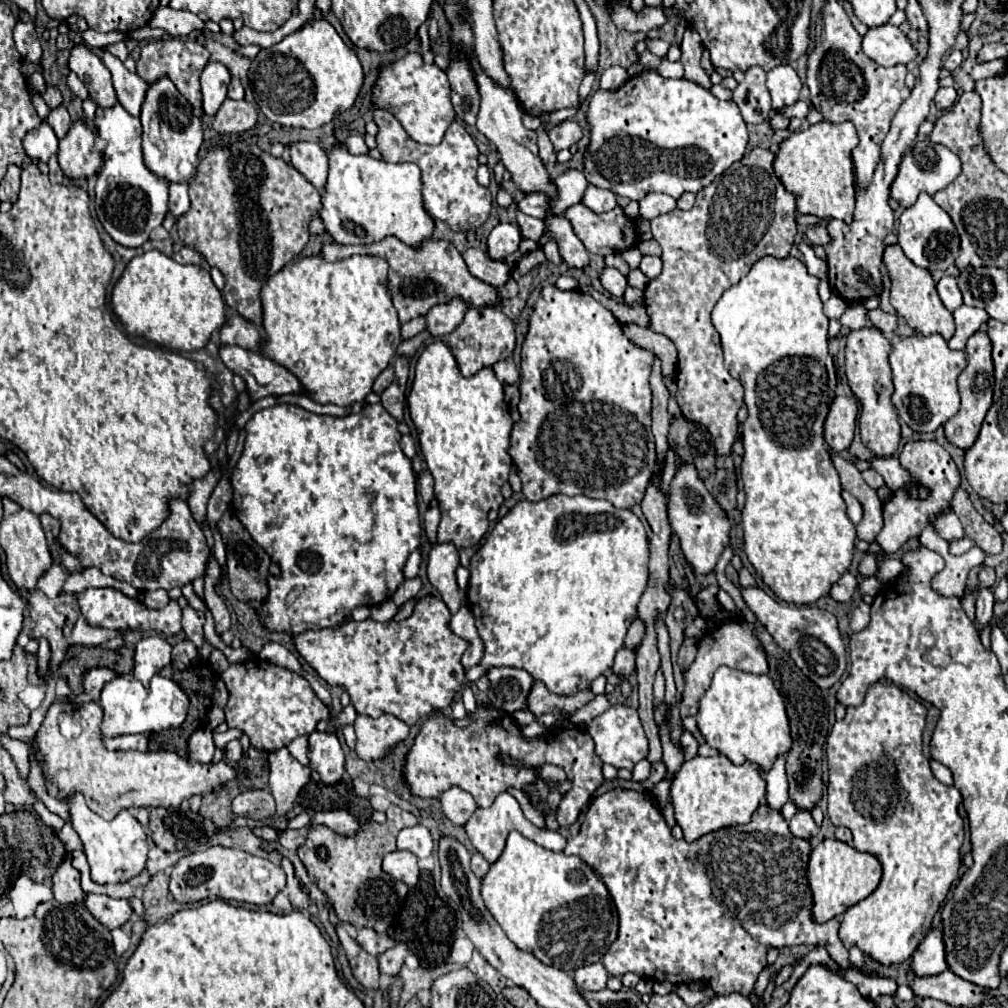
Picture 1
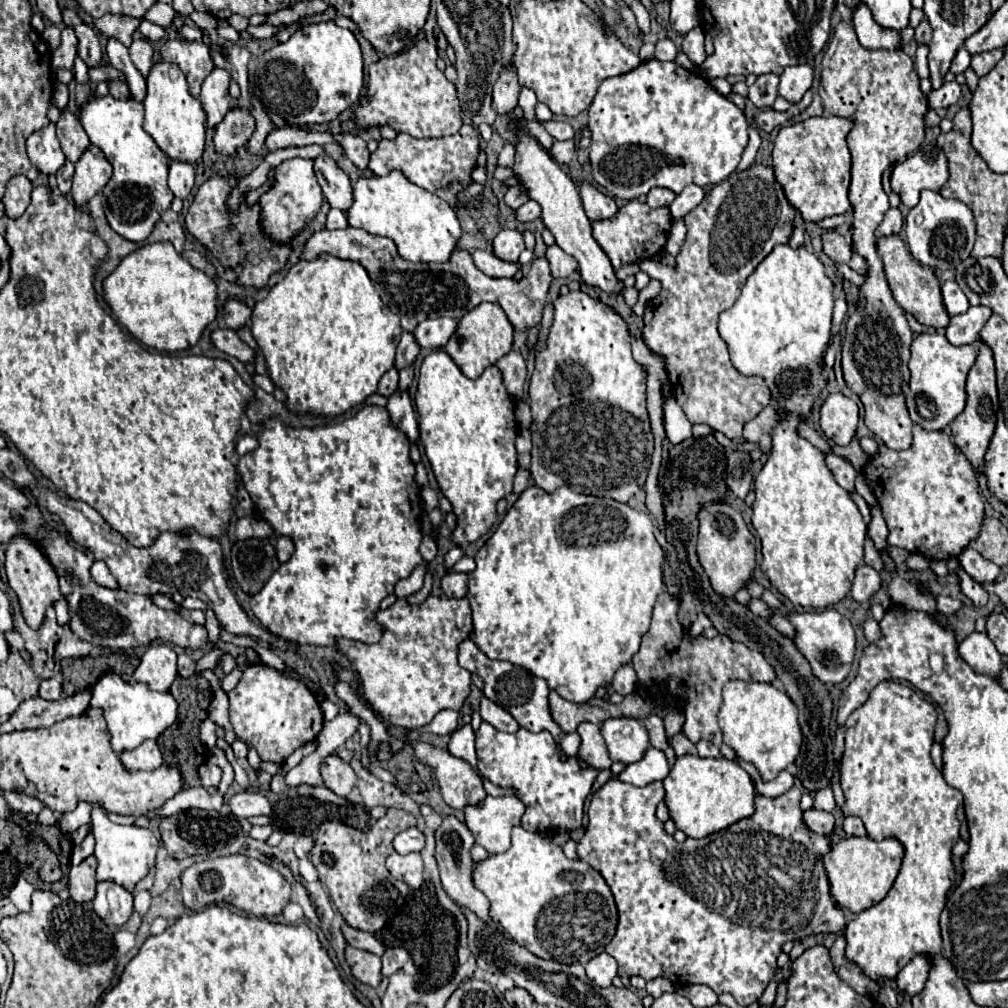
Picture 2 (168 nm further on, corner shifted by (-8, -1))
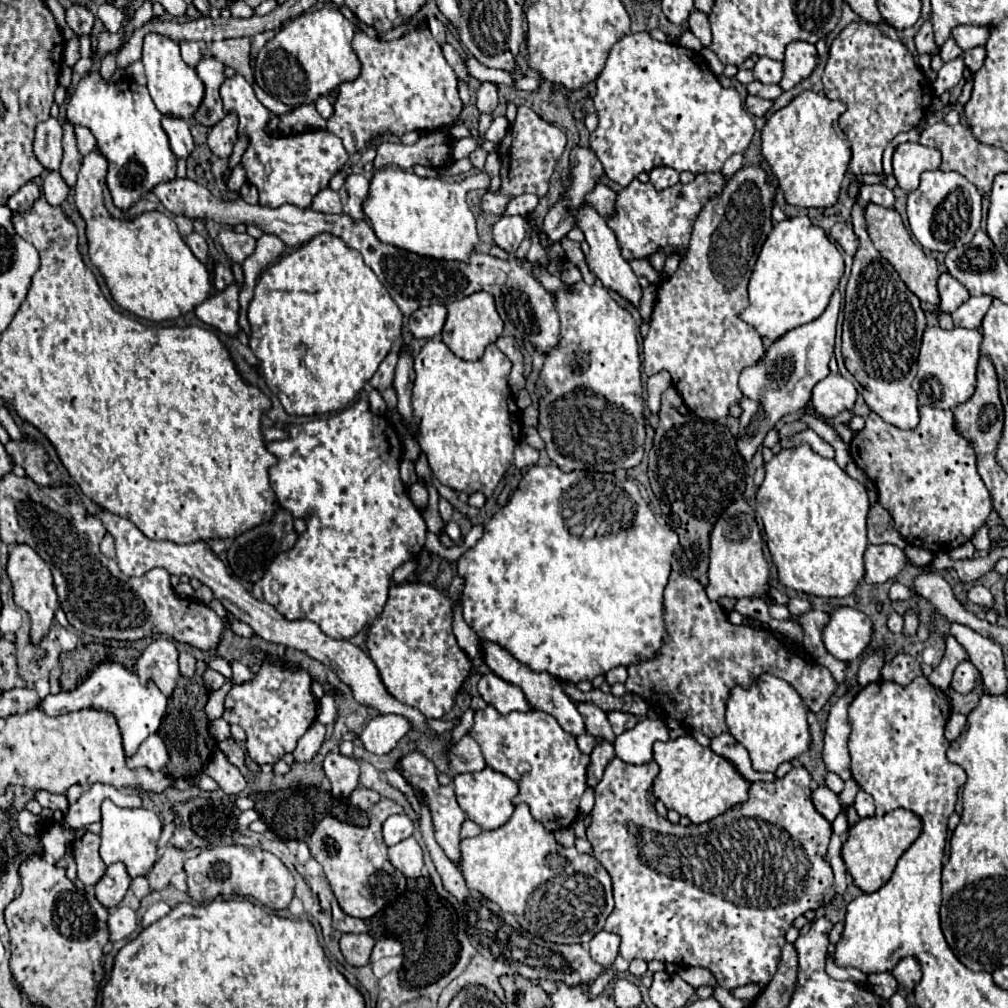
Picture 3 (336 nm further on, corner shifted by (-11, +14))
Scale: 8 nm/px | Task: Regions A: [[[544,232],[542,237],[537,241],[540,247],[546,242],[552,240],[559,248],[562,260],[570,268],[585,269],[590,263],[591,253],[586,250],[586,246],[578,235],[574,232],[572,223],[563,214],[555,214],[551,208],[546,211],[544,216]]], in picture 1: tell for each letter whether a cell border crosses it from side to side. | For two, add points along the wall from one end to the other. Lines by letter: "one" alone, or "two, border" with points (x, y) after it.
A: one

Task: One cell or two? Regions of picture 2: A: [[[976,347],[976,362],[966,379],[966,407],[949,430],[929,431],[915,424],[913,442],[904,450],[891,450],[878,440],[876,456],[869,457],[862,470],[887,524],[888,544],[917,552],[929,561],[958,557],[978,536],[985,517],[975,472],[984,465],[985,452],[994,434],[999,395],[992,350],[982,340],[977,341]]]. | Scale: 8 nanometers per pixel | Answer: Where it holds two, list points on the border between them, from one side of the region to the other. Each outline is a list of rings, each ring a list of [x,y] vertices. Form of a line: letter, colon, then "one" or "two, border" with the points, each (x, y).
A: two, border (949, 429), (952, 442), (975, 470)

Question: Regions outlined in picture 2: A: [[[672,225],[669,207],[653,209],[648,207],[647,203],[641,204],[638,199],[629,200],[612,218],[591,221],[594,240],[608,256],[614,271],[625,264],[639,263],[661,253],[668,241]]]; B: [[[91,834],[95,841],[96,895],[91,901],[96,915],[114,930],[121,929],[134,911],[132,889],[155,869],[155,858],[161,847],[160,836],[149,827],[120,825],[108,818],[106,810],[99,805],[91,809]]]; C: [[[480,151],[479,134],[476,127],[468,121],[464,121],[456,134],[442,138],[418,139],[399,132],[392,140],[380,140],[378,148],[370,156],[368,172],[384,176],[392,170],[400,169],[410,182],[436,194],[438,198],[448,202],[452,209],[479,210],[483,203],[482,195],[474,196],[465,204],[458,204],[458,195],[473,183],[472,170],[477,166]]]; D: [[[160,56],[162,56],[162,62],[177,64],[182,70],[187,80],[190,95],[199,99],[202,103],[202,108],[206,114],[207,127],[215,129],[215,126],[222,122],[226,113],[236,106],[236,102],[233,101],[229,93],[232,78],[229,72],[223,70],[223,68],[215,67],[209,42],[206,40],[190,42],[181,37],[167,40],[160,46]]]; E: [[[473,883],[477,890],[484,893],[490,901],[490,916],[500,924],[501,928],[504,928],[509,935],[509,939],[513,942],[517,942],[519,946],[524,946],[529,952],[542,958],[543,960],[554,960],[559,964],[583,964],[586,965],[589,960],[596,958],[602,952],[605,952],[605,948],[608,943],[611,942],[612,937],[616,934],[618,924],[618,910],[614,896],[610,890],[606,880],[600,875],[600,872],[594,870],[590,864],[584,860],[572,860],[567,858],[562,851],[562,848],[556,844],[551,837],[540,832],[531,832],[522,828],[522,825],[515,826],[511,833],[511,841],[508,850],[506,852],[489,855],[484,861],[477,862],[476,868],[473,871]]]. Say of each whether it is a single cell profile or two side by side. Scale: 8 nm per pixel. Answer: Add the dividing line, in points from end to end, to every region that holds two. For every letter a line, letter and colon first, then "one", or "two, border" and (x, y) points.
A: one
B: two, border (97, 882), (112, 881), (130, 891)
C: one
D: two, border (214, 66), (201, 82), (199, 98)
E: one

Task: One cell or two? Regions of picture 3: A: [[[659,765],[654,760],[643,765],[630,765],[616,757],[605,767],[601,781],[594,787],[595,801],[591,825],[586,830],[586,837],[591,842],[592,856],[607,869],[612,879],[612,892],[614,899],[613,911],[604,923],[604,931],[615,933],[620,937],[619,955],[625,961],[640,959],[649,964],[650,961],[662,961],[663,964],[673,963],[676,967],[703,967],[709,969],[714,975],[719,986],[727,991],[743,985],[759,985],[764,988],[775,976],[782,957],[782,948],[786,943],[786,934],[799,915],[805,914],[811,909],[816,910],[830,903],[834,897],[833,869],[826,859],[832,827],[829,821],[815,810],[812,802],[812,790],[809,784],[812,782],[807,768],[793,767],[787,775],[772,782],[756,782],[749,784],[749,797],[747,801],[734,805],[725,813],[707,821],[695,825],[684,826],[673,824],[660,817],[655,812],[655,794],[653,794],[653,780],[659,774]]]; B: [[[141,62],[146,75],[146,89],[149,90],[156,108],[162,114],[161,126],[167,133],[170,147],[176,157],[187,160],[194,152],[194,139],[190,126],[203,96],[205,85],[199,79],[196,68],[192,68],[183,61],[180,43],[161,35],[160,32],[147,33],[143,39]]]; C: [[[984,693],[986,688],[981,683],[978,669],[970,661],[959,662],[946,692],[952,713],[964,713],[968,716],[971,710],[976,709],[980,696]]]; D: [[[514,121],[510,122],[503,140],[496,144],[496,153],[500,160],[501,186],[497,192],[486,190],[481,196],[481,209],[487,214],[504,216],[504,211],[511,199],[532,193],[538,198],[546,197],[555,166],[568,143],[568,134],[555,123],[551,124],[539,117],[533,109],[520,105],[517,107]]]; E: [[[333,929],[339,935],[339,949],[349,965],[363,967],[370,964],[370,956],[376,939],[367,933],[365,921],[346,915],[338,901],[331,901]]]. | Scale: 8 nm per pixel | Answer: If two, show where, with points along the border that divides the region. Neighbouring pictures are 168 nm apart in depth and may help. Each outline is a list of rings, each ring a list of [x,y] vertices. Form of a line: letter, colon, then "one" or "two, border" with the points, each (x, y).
A: one
B: two, border (162, 116), (180, 116), (191, 121)
C: two, border (981, 683), (972, 691), (965, 693), (949, 688)
D: one
E: two, border (366, 932), (342, 933), (339, 935)

